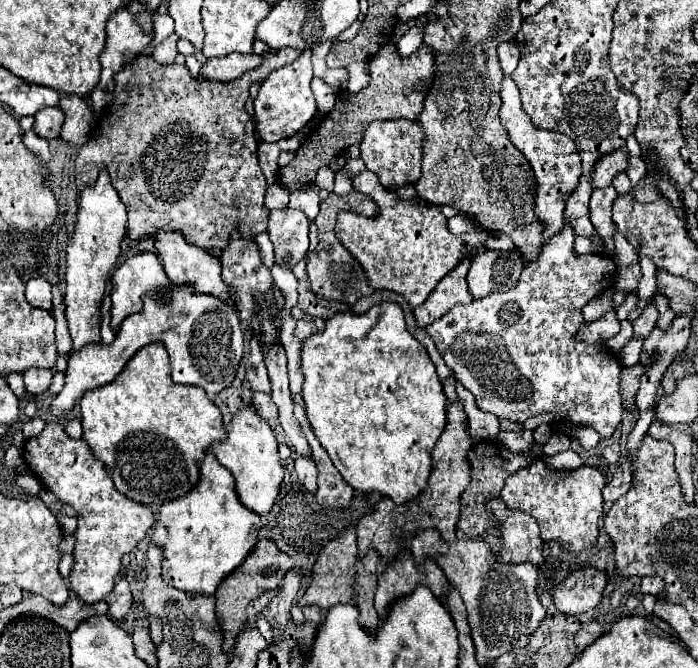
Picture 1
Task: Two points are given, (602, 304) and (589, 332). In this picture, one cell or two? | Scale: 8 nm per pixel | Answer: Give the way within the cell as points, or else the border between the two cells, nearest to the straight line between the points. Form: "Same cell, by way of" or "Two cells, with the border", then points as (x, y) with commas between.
Two cells, with the border (585, 322), (593, 323), (595, 320), (602, 319), (602, 317), (604, 317), (606, 313), (615, 310)

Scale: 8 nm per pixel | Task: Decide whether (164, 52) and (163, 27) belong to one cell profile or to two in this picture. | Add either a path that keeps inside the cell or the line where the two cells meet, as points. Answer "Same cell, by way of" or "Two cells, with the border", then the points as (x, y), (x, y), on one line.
Two cells, with the border (152, 55), (154, 47), (156, 47), (158, 43), (162, 43), (162, 41), (164, 41), (164, 39), (166, 39), (168, 35), (171, 35)

